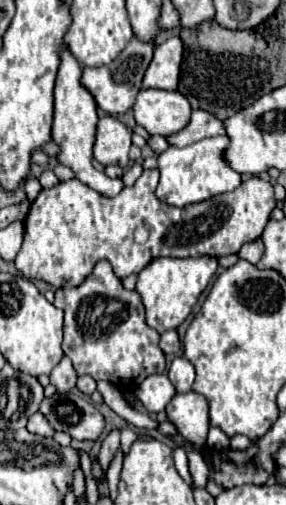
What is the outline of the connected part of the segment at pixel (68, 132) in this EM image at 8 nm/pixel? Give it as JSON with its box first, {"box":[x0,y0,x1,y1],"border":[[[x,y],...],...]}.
{"box":[52,50,124,196],"border":[[[64,50],[60,56],[60,70],[56,78],[56,88],[54,88],[54,124],[52,124],[52,140],[58,144],[60,152],[56,160],[64,166],[70,166],[80,182],[86,186],[94,188],[96,192],[104,196],[116,196],[124,184],[120,178],[108,178],[104,172],[98,172],[92,166],[92,146],[94,146],[94,136],[96,136],[96,102],[92,100],[92,94],[80,84],[82,76],[82,66],[78,60]]]}

